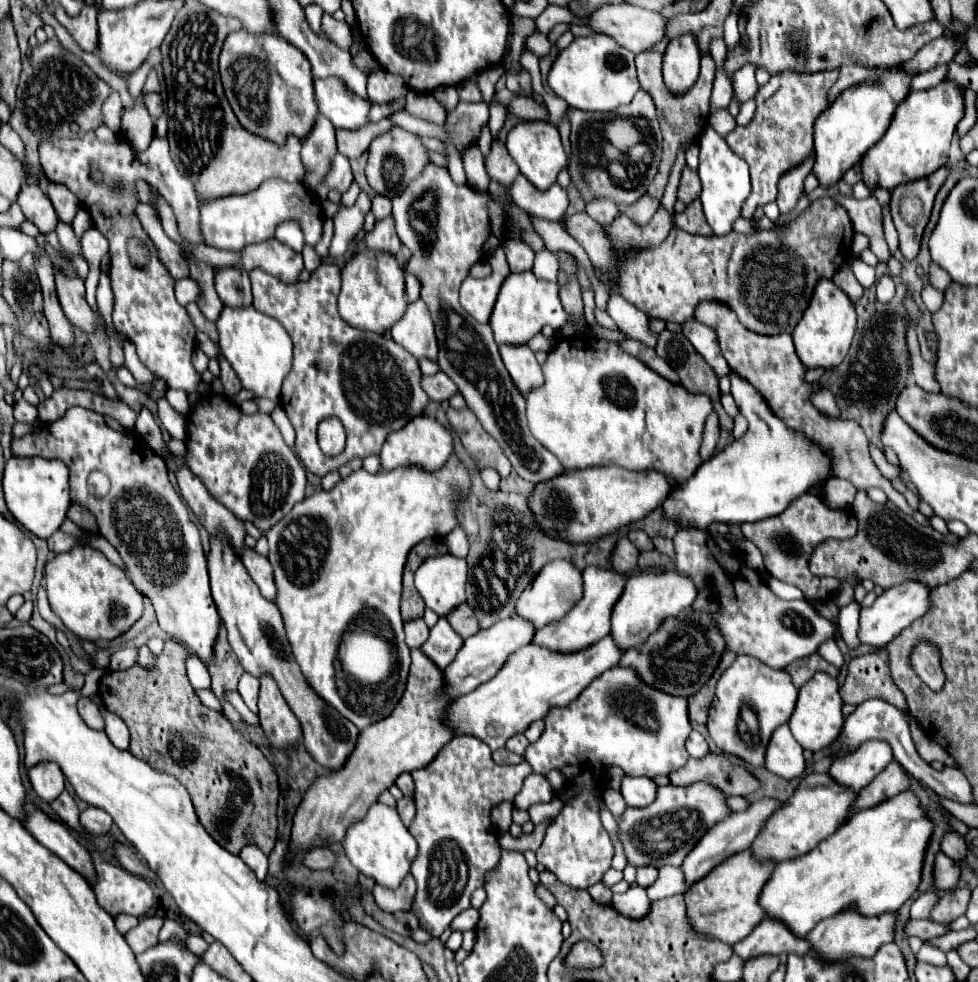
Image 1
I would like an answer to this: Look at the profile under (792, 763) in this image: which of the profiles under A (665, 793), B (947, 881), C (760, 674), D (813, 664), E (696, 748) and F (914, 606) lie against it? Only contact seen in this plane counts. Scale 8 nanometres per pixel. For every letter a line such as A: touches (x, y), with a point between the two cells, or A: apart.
A: apart
B: apart
C: touches (769, 740)
D: apart
E: apart
F: apart

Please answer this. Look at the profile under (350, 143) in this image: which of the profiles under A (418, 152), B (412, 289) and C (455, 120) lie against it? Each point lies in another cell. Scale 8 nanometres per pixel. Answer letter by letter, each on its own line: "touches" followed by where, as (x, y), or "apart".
A: touches (379, 135)
B: apart
C: touches (393, 121)

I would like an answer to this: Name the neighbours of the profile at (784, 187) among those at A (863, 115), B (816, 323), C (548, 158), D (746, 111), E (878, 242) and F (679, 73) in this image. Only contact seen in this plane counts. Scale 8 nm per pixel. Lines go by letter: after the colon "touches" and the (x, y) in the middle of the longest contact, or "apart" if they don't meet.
A: touches (813, 163)
B: apart
C: apart
D: apart
E: apart
F: apart

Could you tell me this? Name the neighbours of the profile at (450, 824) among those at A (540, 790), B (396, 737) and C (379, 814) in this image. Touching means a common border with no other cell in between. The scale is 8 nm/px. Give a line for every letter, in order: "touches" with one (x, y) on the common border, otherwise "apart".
A: touches (520, 785)
B: touches (434, 757)
C: touches (417, 848)

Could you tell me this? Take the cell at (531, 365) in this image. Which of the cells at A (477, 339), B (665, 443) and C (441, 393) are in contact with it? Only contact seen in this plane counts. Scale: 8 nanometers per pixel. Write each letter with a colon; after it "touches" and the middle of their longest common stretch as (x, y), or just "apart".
A: touches (509, 373)
B: touches (538, 385)
C: apart

